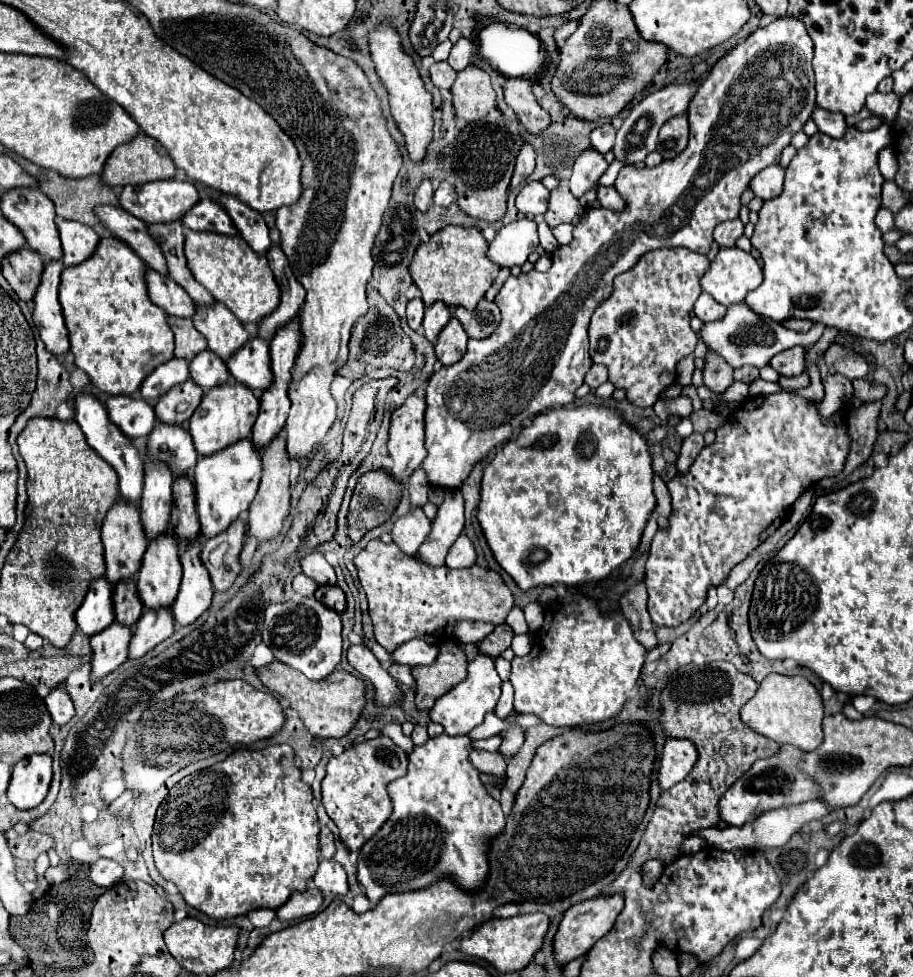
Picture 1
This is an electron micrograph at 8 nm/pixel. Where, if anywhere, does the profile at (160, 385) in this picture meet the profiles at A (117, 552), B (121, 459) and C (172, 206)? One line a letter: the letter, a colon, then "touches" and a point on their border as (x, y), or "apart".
A: apart
B: apart
C: apart

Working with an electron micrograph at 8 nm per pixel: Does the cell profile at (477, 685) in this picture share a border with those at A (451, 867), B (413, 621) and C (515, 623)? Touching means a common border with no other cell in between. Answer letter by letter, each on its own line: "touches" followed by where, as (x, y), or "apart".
A: touches (455, 735)
B: apart
C: apart

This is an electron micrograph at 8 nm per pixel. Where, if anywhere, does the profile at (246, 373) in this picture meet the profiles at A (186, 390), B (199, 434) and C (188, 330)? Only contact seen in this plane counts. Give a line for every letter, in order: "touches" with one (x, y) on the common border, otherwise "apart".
A: apart
B: touches (246, 386)
C: apart

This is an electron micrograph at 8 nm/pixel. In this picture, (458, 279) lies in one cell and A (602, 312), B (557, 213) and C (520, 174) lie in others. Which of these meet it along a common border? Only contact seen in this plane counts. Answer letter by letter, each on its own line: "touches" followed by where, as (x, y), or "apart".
A: apart
B: apart
C: apart

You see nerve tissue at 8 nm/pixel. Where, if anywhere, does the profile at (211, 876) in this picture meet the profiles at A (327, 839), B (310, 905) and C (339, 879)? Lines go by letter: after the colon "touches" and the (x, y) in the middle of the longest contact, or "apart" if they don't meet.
A: touches (318, 840)
B: touches (290, 896)
C: touches (316, 869)

